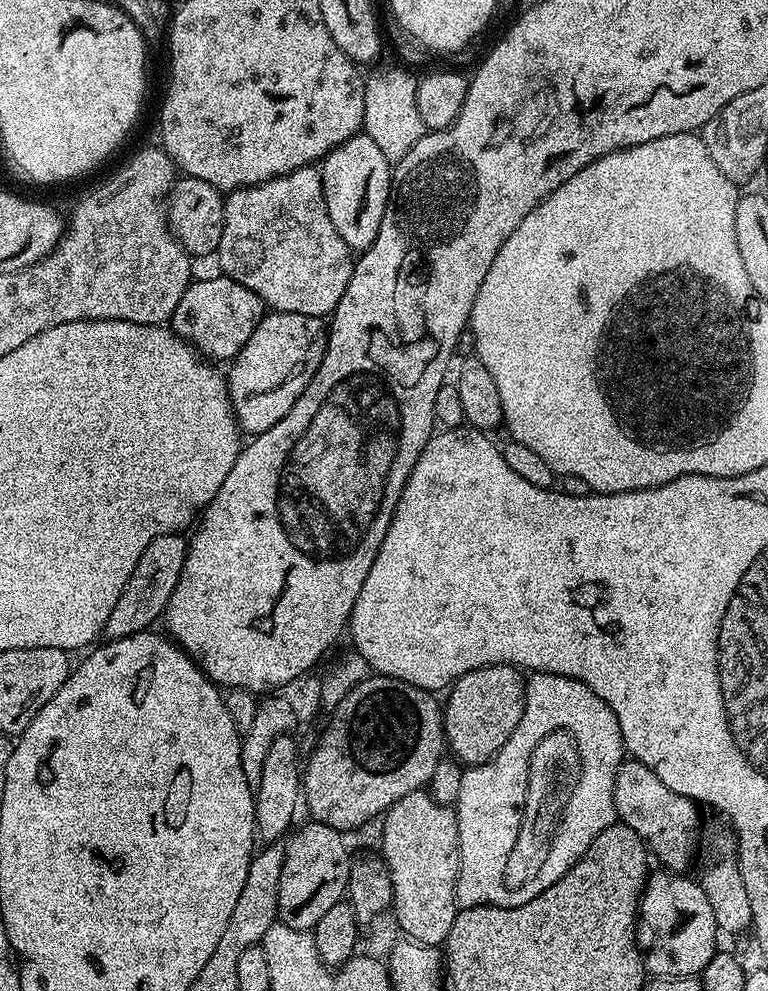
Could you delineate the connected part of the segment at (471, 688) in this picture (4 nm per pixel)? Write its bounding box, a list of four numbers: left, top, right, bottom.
[442,664,525,766]

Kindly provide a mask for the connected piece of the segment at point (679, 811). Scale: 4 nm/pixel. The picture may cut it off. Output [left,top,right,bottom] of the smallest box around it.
[614,758,701,873]

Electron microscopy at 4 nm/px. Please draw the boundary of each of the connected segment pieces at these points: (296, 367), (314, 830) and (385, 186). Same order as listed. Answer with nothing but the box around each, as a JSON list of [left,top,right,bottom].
[[226,311,328,433],[278,822,351,932],[319,134,393,253]]

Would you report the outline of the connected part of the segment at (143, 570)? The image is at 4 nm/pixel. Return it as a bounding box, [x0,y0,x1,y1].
[103,534,188,640]

